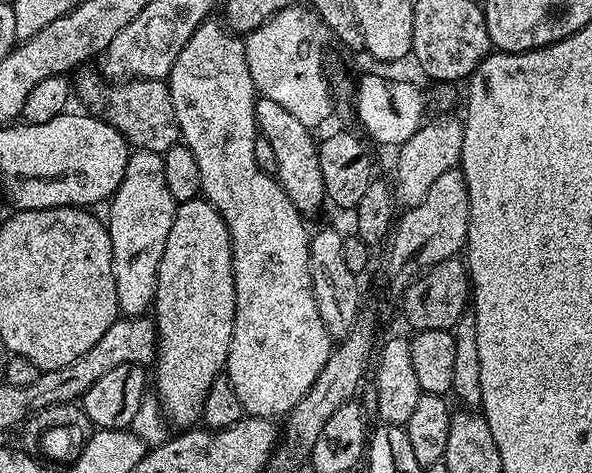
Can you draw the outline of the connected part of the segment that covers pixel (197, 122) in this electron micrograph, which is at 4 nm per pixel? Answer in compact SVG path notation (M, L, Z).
M208 20L199 25L173 64L169 75L173 112L177 116L182 145L188 146L193 152L193 160L197 160L202 197L211 202L217 212L221 212L231 233L235 319L225 376L233 384L237 400L241 400L244 415L279 420L290 414L297 400L301 400L301 396L313 388L313 380L317 380L321 368L325 368L329 360L333 340L325 324L321 324L317 300L313 296L309 272L311 234L303 223L306 222L304 215L299 213L293 200L285 196L278 177L261 172L261 168L257 168L257 156L253 156L253 144L257 137L257 91L253 76L249 76L244 39L228 29L222 21L215 21Z

